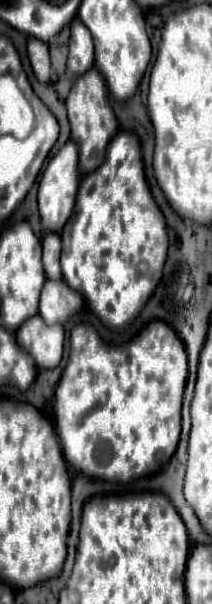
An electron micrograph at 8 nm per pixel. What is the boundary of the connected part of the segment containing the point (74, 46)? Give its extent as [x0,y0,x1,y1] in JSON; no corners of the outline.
[67,18,93,76]

